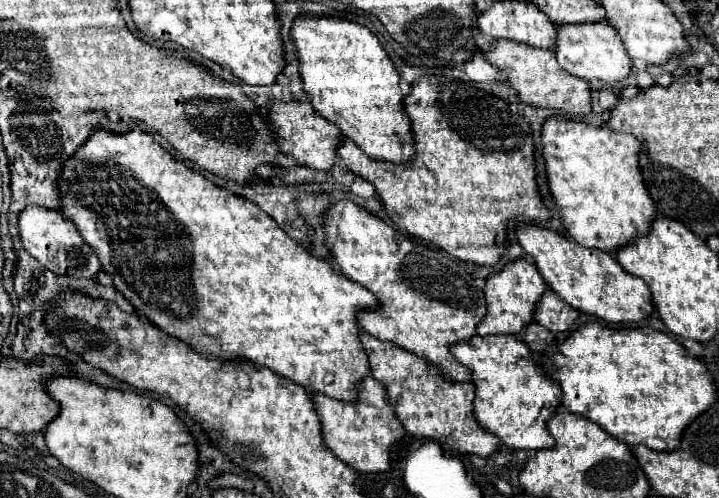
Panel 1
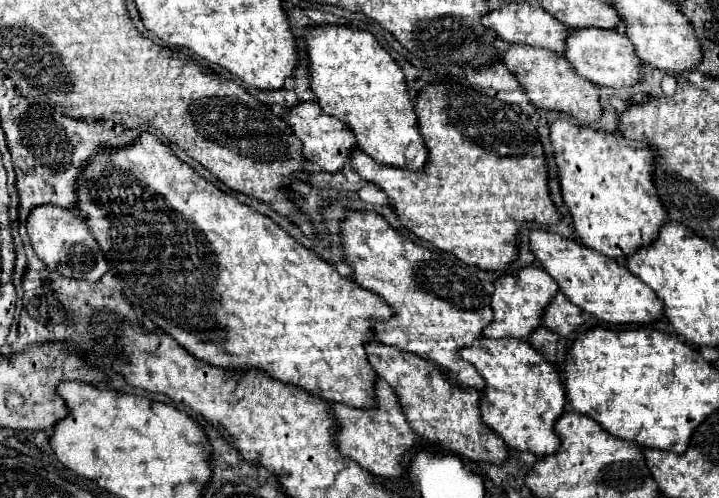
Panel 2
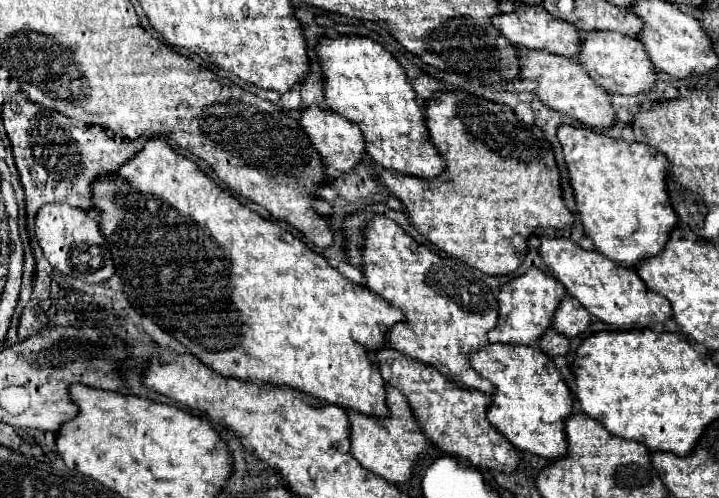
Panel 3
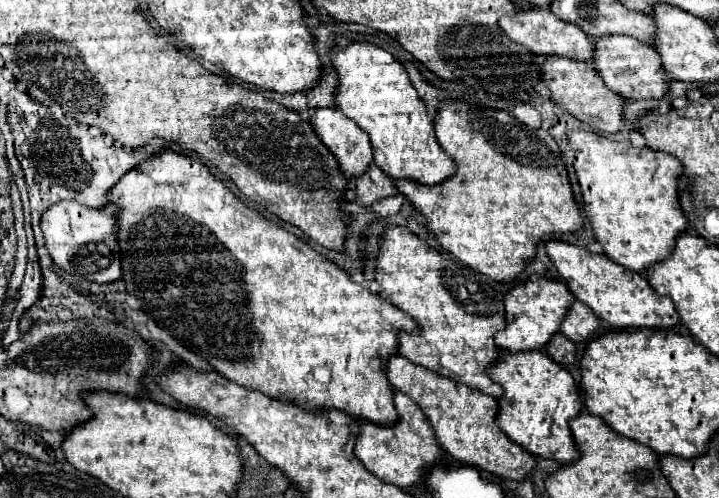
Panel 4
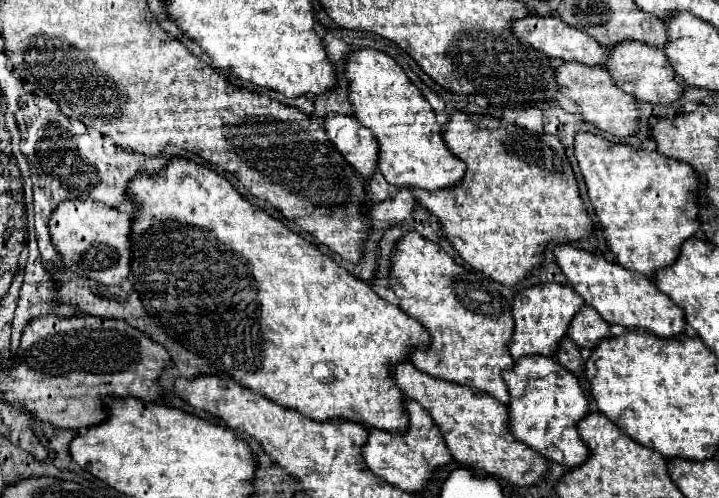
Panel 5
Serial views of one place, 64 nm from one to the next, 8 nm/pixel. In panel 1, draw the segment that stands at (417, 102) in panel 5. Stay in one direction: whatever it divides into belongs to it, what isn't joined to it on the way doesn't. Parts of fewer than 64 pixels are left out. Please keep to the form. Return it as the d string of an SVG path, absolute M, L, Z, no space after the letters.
M326 14L296 16L290 36L296 46L304 94L314 110L338 126L342 136L356 142L370 158L408 162L414 154L414 140L410 138L410 120L402 110L404 94L398 86L398 72L378 38L356 22Z

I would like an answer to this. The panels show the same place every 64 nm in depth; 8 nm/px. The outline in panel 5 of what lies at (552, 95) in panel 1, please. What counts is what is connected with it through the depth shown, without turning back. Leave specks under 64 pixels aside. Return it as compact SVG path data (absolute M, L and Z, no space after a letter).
M562 62L556 68L554 78L558 82L558 90L562 90L580 108L580 116L592 126L596 126L598 130L604 130L618 138L624 138L636 132L636 120L638 120L636 98L632 98L630 94L622 94L622 90L614 86L610 74L602 66Z

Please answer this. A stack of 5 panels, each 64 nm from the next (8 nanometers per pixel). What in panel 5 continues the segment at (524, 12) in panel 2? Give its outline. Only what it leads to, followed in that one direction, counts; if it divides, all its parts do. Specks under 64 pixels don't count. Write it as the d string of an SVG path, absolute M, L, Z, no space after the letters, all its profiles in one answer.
M526 16L526 18L514 20L514 24L510 24L510 30L520 42L530 44L532 48L540 50L546 56L560 58L560 60L574 60L574 62L588 64L588 66L600 66L606 62L604 46L594 42L594 38L590 38L586 32L574 26L568 26L558 16Z

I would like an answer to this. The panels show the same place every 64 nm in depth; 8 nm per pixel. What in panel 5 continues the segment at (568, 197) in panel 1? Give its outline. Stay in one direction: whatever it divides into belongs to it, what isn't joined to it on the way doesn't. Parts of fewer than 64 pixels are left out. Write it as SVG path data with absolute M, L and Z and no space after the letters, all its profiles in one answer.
M590 132L576 134L574 156L616 262L648 278L654 278L656 270L670 266L680 252L680 244L700 228L696 206L700 182L694 170L684 162L660 156L656 150L616 144Z

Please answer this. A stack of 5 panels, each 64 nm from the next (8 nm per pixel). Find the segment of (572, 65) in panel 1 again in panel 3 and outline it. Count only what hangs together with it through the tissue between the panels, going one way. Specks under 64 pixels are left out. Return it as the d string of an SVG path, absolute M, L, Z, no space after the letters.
M602 30L586 32L580 38L580 52L576 54L576 62L580 62L588 72L588 76L594 78L594 82L604 86L604 90L608 92L630 96L650 90L656 80L656 68L642 50L642 44L636 38L618 32L602 32Z

